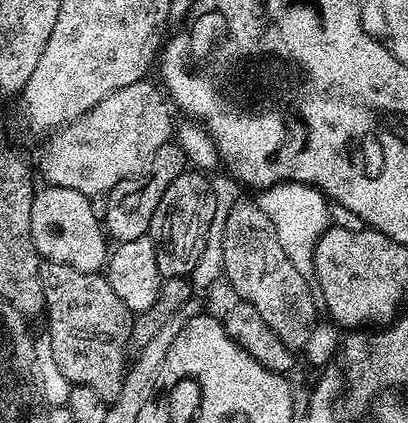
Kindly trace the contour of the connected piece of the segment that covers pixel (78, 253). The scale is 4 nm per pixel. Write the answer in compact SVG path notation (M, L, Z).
M46 184L41 188L34 192L31 203L31 239L35 243L39 256L45 261L63 263L67 267L75 267L79 271L87 271L88 273L104 270L107 264L107 248L105 249L107 234L98 210L97 213L93 210L94 202L71 187Z

